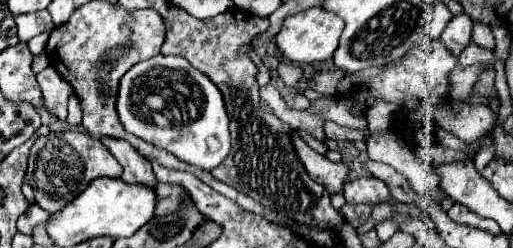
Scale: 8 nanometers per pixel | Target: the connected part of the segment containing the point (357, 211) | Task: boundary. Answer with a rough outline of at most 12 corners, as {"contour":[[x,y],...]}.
{"contour":[[346,201],[340,213],[356,229],[370,219],[374,205]]}

